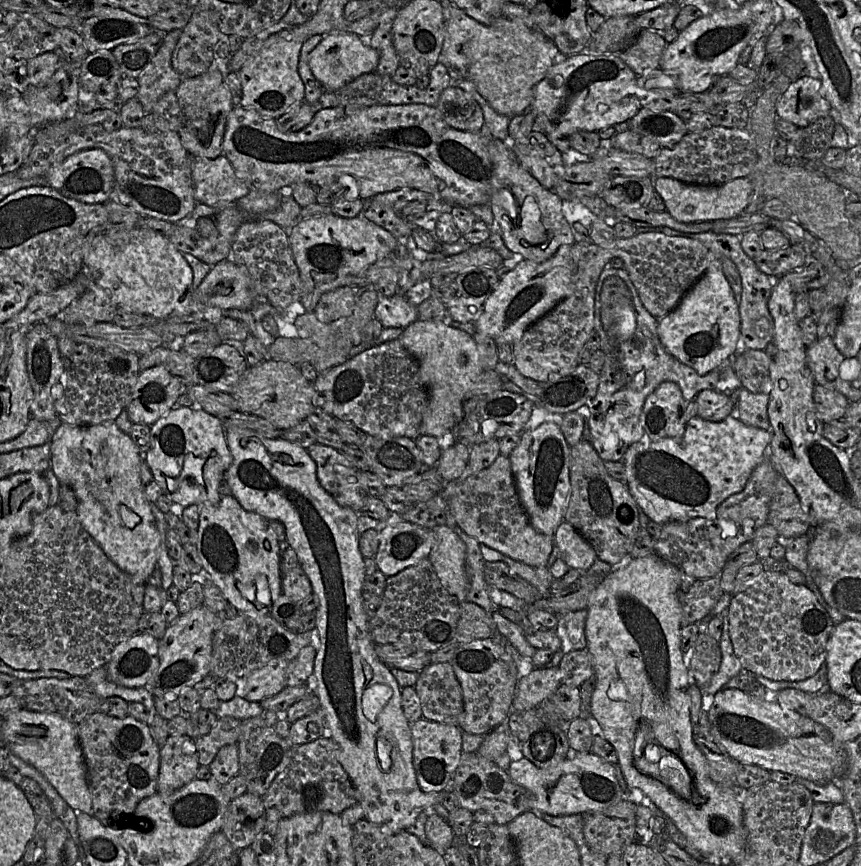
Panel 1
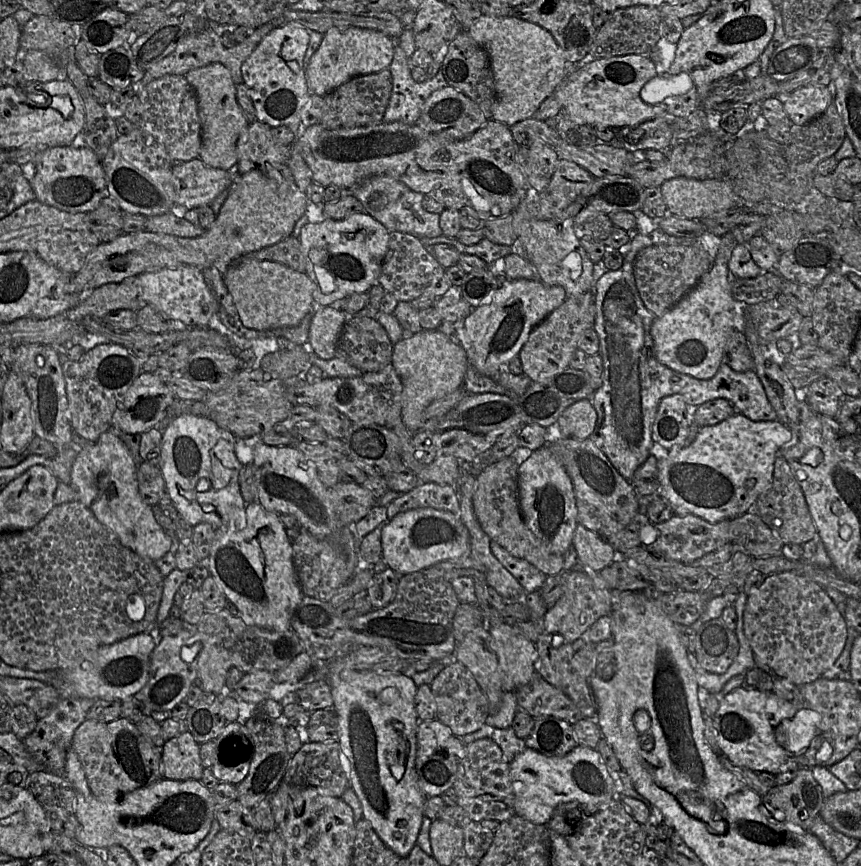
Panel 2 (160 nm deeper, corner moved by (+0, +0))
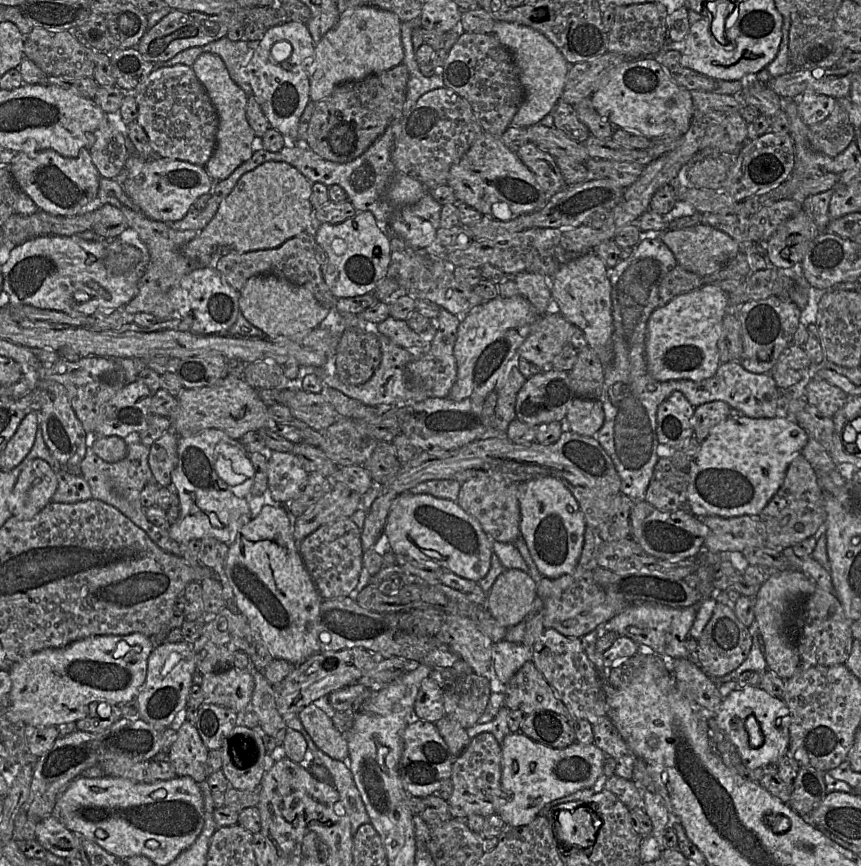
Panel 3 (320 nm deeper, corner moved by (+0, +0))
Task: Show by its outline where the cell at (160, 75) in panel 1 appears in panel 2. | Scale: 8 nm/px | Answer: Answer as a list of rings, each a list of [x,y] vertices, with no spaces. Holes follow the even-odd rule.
[[[206,23],[206,26],[199,33],[189,33],[177,45],[175,50],[164,59],[153,65],[145,71],[142,84],[148,84],[150,81],[163,77],[165,75],[183,75],[185,76],[190,70],[203,67],[208,64],[219,62],[223,64],[231,73],[235,85],[244,83],[241,67],[243,62],[251,55],[254,49],[274,28],[274,23],[266,23],[254,30],[254,32],[235,46],[227,48],[223,45],[221,37],[222,31],[227,31],[234,26],[222,26],[217,23]]]

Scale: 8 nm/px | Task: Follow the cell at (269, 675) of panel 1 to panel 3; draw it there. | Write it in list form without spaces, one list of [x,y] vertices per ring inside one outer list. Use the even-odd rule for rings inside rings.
[[[232,666],[205,675],[199,675],[195,672],[194,683],[201,687],[204,693],[204,702],[231,709],[236,713],[248,707],[255,688],[252,668],[251,670],[238,670]]]

